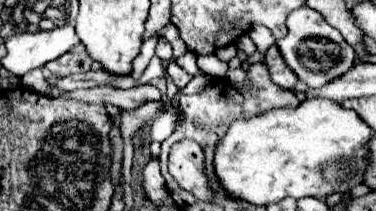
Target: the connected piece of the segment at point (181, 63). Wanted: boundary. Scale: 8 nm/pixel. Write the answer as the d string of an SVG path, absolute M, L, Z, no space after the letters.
M188 51L186 55L182 55L182 57L178 57L178 59L176 59L176 65L178 65L178 67L182 67L184 71L188 71L188 73L190 73L190 75L194 75L194 77L202 73L202 71L198 69L198 65L196 65L196 55L194 55L194 53L190 53L190 51Z

